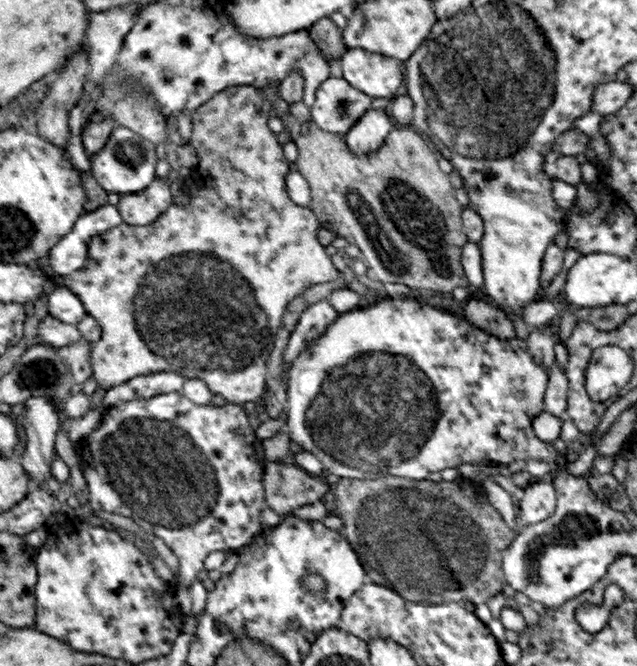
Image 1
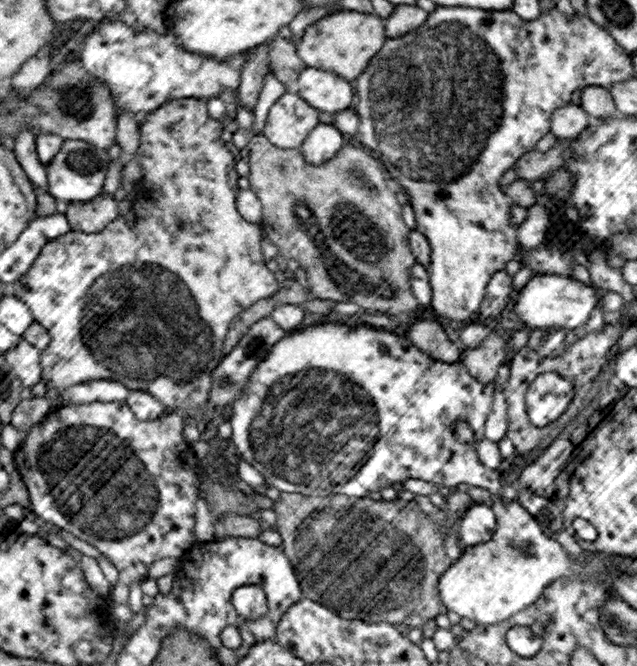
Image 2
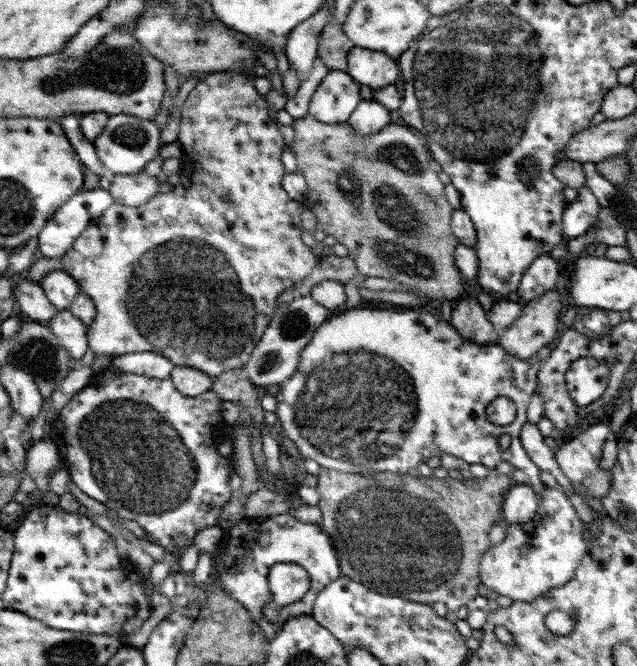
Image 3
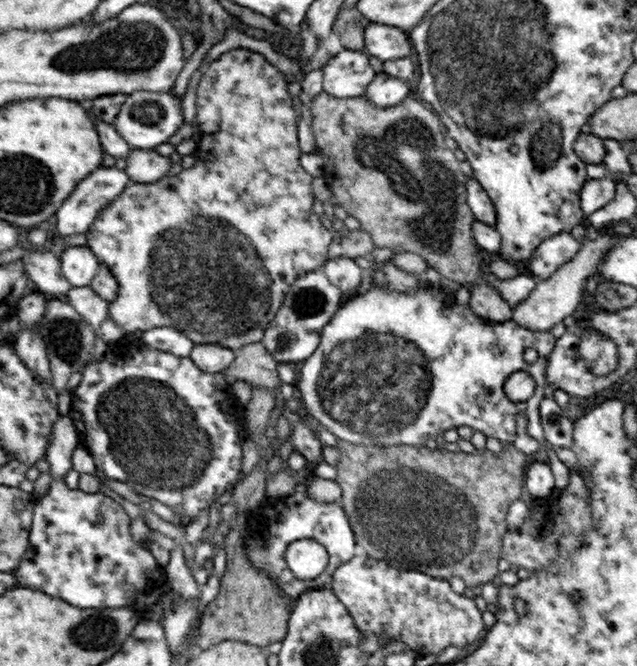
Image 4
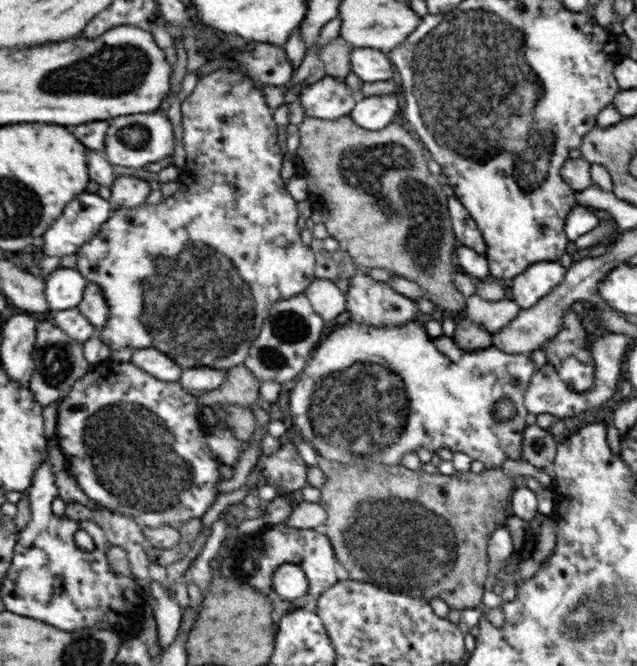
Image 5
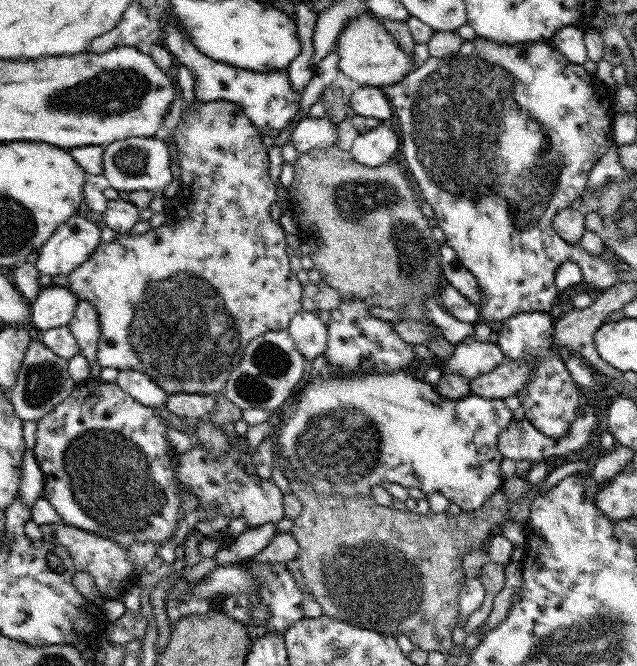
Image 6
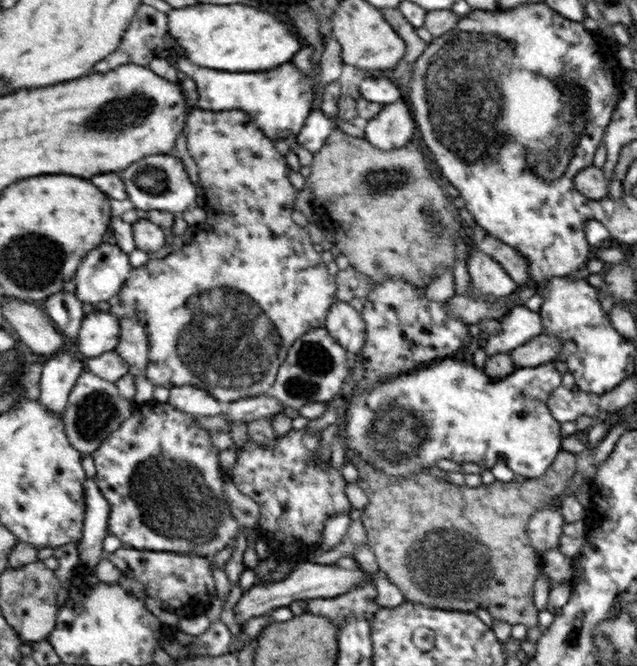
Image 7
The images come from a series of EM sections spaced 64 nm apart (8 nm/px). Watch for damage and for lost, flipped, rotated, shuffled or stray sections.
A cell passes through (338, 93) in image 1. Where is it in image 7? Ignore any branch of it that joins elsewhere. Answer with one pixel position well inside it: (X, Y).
(318, 127)

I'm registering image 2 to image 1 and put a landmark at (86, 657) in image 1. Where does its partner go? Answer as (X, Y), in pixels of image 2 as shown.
(19, 664)

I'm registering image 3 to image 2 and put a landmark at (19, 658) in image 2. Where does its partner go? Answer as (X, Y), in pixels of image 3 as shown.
(55, 631)

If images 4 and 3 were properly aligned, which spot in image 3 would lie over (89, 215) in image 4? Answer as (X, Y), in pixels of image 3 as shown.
(73, 238)

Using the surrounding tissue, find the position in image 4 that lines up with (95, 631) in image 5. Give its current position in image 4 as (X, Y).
(112, 608)

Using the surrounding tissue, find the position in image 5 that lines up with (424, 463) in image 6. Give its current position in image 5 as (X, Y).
(446, 421)

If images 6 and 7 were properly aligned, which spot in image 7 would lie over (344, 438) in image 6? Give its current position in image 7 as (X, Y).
(399, 425)

